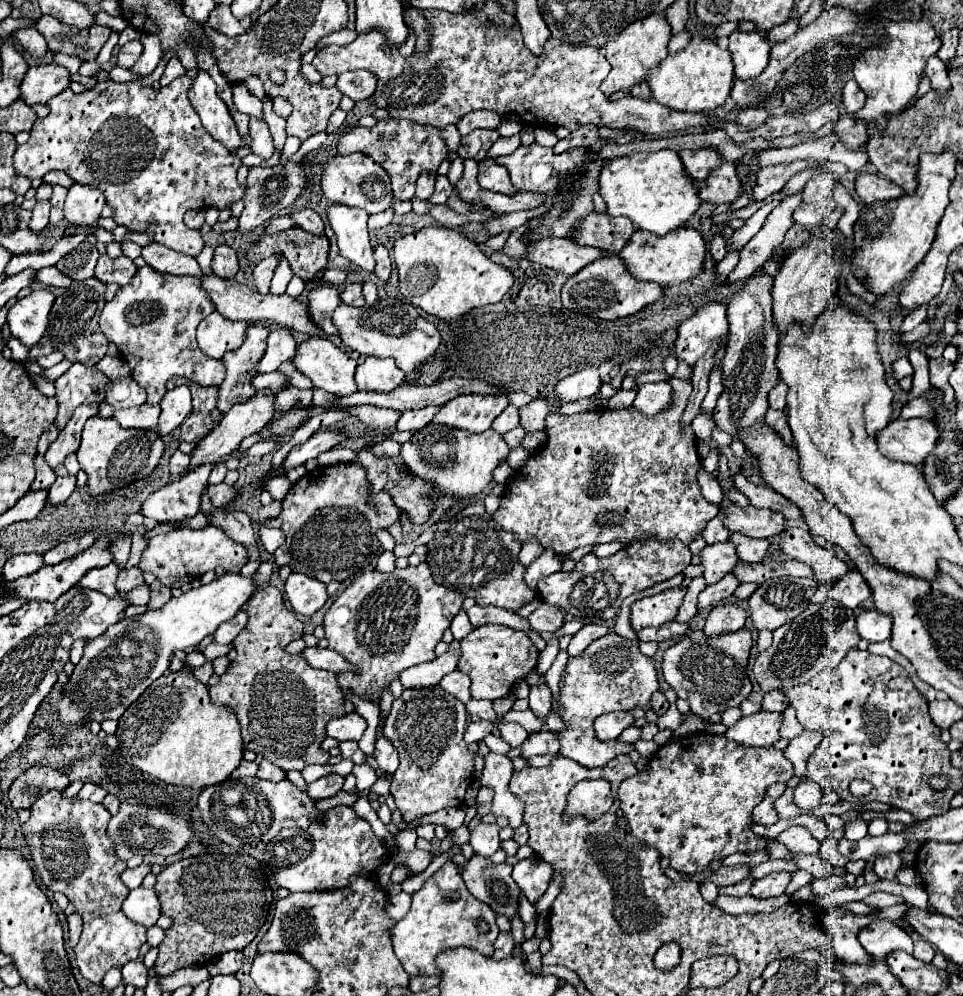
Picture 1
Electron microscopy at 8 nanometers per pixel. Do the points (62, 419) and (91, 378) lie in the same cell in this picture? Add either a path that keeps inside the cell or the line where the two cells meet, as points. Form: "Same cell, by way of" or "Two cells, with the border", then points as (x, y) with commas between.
Same cell, by way of (75, 394), (79, 385)

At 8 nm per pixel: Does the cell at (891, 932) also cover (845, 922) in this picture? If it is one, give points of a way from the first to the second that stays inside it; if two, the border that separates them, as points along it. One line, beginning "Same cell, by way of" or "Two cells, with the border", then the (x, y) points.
Two cells, with the border (872, 958), (872, 955), (865, 951), (865, 948), (859, 943), (858, 934), (863, 927), (870, 925), (875, 918)

